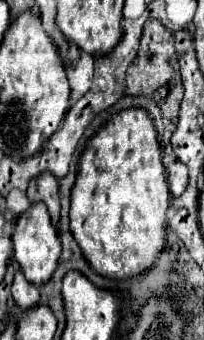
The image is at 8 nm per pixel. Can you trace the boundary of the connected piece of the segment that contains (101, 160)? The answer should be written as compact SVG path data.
M127 109L117 115L89 141L81 163L75 187L71 191L71 233L79 243L91 267L107 279L133 279L149 271L159 253L165 249L165 213L169 209L169 187L165 167L161 167L161 147L153 119L145 109Z

